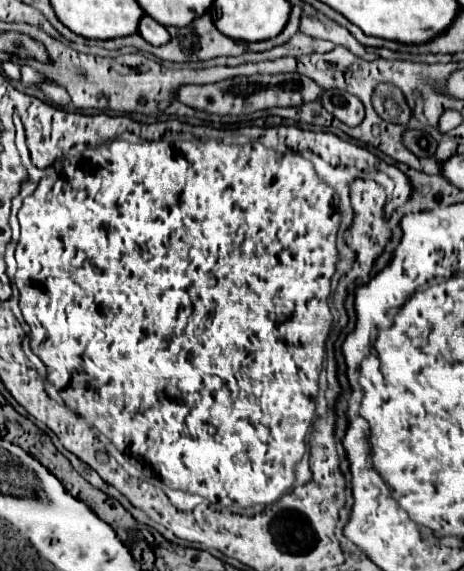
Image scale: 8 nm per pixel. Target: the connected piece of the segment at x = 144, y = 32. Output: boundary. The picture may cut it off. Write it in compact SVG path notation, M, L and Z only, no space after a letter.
M143 17L143 19L141 19L139 35L141 35L145 41L149 41L151 45L165 45L165 43L171 41L169 31L167 31L161 23L153 21L153 17Z

